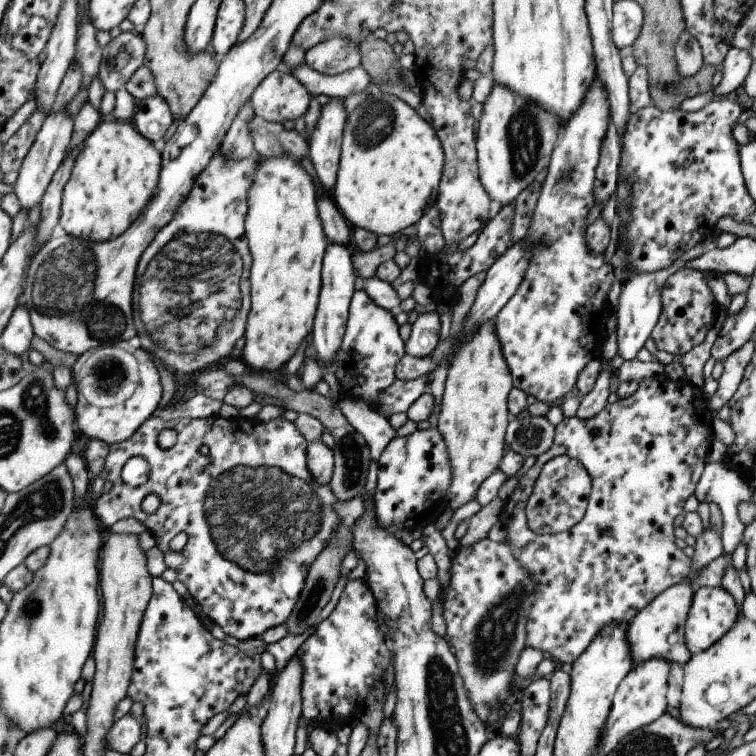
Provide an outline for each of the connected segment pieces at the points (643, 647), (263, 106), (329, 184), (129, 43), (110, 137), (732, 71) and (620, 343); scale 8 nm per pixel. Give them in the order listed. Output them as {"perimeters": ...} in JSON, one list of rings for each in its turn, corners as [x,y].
{"perimeters":[[[[689,580],[679,582],[661,592],[647,604],[628,624],[627,639],[634,665],[661,658],[683,665],[690,660],[691,652],[685,645],[685,622],[693,601],[696,586]]],[[[276,69],[260,81],[249,101],[256,116],[282,123],[303,117],[312,94],[292,73]]],[[[330,97],[328,103],[321,106],[320,117],[308,140],[309,158],[330,197],[336,182],[347,117],[344,101],[340,97]]],[[[125,32],[103,48],[99,77],[105,90],[116,92],[144,65],[147,46],[141,32]]],[[[102,120],[86,138],[64,186],[60,226],[72,237],[97,243],[118,238],[155,195],[161,162],[160,147],[144,138],[132,122]]],[[[730,47],[723,60],[721,81],[712,88],[714,98],[729,98],[735,90],[744,87],[751,64],[751,54],[747,50]]],[[[705,233],[703,239],[697,244],[691,246],[678,260],[675,260],[668,268],[656,270],[656,272],[641,273],[636,271],[633,276],[630,275],[621,283],[621,292],[618,298],[618,304],[613,313],[617,320],[617,353],[624,360],[634,360],[638,351],[644,347],[644,343],[651,336],[653,328],[658,322],[660,314],[662,314],[662,289],[667,281],[677,270],[685,267],[687,262],[700,257],[712,247],[711,233]]]]}

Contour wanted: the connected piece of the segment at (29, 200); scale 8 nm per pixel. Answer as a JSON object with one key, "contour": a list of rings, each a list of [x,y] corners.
{"contour":[[[66,108],[46,116],[38,131],[36,140],[24,157],[18,180],[14,184],[14,194],[18,197],[21,208],[30,210],[37,202],[41,202],[48,183],[52,180],[55,170],[60,166],[69,150],[73,133],[73,120],[74,117],[68,113]]]}

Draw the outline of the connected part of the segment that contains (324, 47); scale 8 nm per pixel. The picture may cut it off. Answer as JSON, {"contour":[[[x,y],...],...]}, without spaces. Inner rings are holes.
{"contour":[[[340,37],[325,39],[305,52],[305,62],[313,71],[337,75],[361,66],[361,48]]]}

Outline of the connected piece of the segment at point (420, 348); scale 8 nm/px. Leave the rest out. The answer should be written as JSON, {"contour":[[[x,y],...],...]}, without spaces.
{"contour":[[[435,311],[420,313],[411,324],[410,338],[405,342],[405,352],[415,357],[430,355],[440,338],[440,317]]]}

